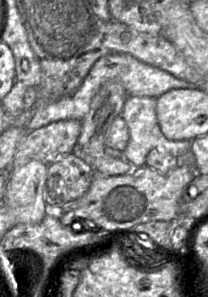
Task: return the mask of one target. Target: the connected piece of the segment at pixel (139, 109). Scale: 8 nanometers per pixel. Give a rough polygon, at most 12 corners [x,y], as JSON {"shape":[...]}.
{"shape":[[128,97],[121,116],[129,129],[123,155],[146,166],[153,149],[178,158],[190,140],[163,135],[156,98]]}

